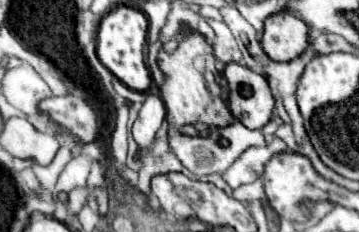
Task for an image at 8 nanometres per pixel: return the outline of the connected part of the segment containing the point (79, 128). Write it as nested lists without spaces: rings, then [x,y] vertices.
[[[66,94],[58,98],[46,98],[38,104],[38,110],[44,114],[48,112],[48,118],[62,126],[66,132],[76,136],[82,144],[88,144],[98,134],[98,116],[94,108],[78,96]]]

